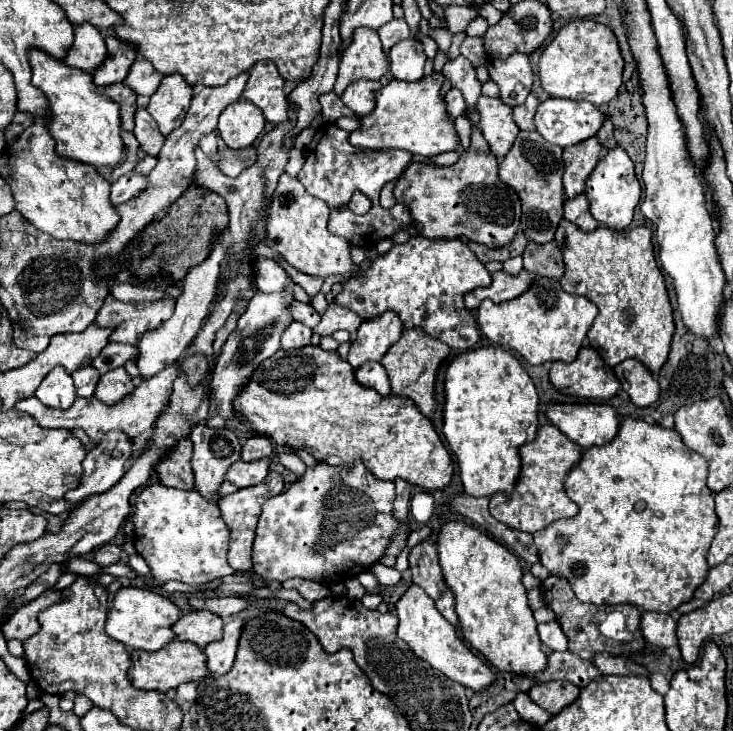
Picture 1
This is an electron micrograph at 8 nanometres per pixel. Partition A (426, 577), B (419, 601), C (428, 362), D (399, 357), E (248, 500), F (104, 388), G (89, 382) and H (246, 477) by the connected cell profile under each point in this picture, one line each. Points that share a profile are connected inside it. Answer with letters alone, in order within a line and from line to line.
A
B
C D
E
F
G
H

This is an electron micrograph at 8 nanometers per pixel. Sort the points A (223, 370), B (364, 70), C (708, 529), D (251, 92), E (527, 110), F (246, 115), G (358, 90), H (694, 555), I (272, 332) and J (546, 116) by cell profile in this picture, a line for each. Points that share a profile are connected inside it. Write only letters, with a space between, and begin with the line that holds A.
A I
B
C H
D
E
F
G
J

